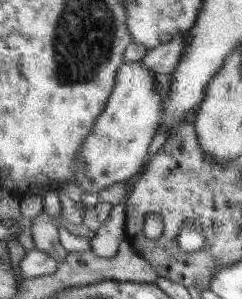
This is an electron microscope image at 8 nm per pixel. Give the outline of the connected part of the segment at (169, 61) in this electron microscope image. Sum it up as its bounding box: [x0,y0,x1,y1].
[141,31,189,73]

